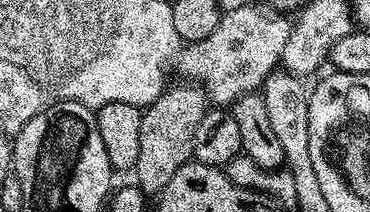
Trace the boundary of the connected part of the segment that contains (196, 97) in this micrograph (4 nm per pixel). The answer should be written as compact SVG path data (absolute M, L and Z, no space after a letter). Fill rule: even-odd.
M185 83L167 88L166 92L159 95L151 105L145 106L142 115L142 154L137 163L134 164L133 172L138 173L136 184L143 193L147 195L161 194L164 187L168 187L168 182L172 180L172 175L180 167L184 167L186 162L194 156L194 136L196 129L200 127L200 119L204 119L208 108L208 98L206 90L194 83Z

